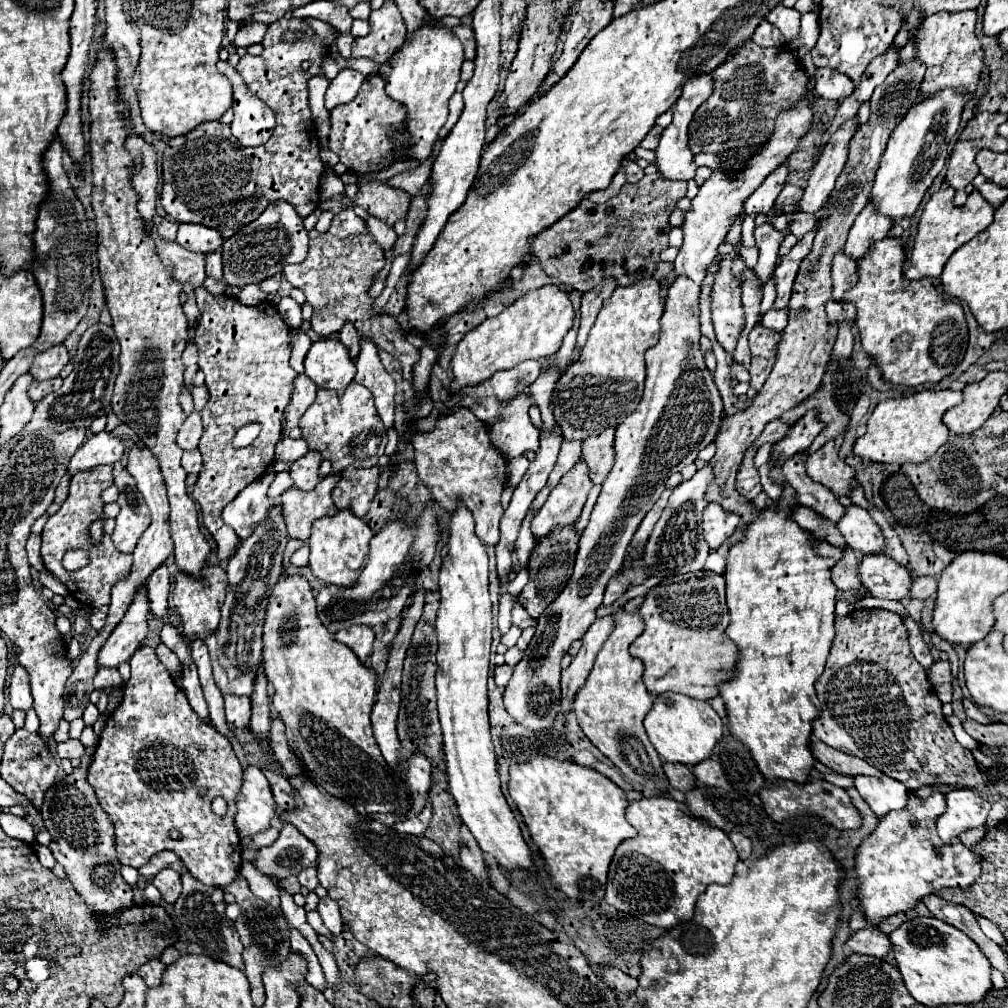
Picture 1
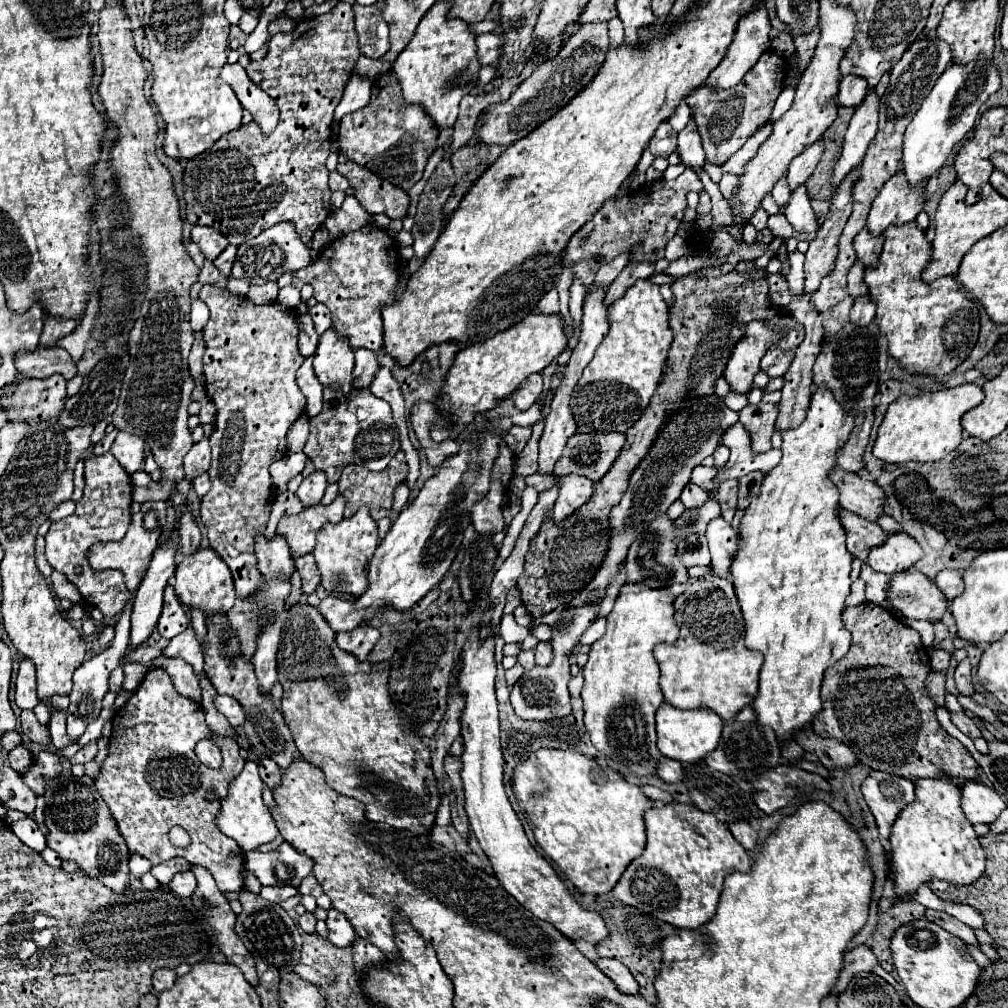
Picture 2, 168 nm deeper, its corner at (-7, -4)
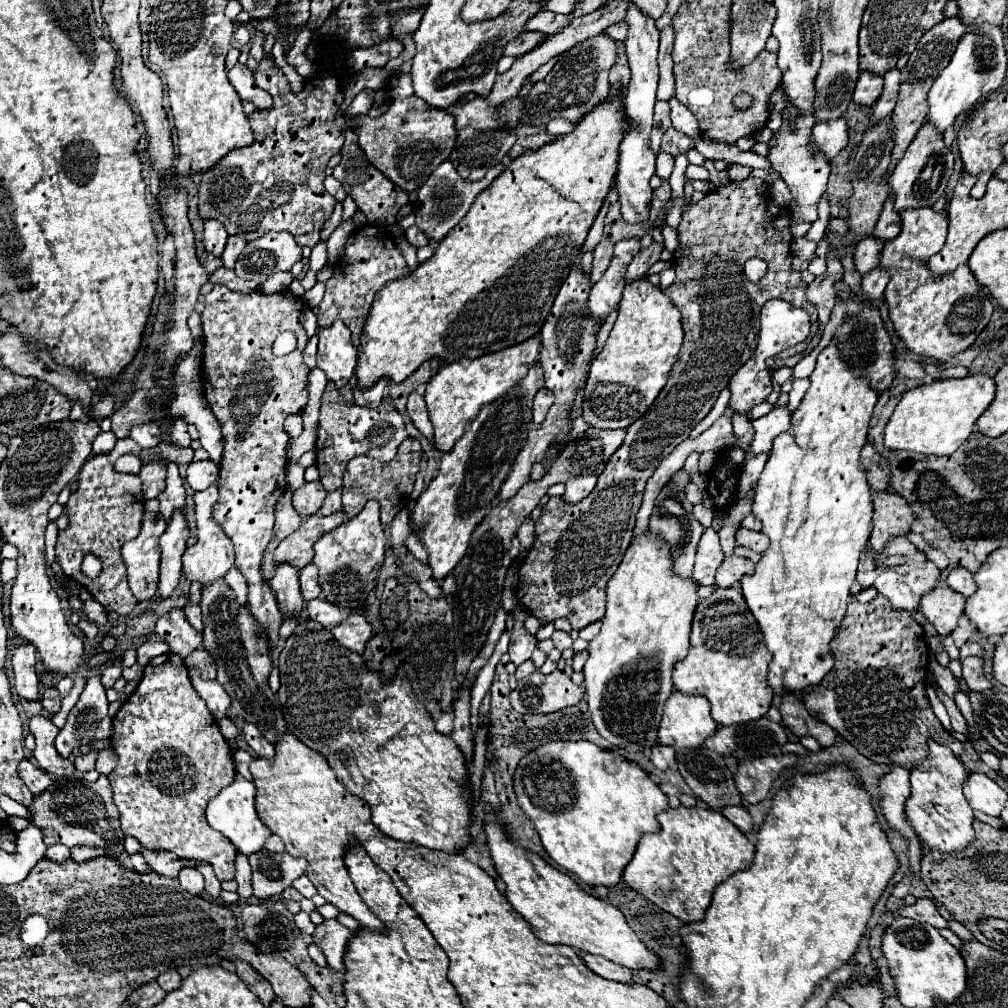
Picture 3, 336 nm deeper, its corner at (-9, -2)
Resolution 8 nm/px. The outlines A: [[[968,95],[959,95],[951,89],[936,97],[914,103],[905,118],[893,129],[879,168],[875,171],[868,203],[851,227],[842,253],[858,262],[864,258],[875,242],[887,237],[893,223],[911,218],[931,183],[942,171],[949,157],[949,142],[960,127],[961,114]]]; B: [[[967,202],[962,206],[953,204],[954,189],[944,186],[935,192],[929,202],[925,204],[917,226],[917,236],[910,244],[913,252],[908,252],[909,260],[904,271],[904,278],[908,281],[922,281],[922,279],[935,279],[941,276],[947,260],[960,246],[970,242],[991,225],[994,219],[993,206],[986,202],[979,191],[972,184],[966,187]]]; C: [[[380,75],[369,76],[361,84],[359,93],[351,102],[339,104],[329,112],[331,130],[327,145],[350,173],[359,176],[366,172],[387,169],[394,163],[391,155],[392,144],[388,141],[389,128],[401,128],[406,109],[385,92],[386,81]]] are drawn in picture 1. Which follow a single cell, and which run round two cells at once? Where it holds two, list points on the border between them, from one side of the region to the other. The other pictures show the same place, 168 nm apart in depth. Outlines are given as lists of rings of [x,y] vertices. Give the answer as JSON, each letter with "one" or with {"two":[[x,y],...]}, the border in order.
{"A":{"two":[[869,202],[876,212],[887,216],[892,223]]},"B":"one","C":"one"}

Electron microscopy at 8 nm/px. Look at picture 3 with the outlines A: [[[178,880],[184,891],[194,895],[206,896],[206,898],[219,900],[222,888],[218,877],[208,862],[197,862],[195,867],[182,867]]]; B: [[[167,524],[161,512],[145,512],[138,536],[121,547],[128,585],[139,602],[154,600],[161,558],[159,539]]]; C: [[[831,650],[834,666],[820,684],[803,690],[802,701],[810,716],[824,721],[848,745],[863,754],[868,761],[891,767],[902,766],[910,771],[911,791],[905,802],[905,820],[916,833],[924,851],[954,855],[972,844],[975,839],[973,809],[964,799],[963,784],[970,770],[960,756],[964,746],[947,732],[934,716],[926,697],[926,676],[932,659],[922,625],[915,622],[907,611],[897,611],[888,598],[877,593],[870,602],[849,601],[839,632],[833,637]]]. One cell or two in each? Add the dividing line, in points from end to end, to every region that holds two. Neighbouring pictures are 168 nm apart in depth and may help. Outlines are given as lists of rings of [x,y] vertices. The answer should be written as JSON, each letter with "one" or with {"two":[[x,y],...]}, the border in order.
{"A":{"two":[[195,866],[195,869],[204,880],[204,893]]},"B":"one","C":{"two":[[959,759],[945,745],[930,738],[926,742],[926,758],[910,771]]}}

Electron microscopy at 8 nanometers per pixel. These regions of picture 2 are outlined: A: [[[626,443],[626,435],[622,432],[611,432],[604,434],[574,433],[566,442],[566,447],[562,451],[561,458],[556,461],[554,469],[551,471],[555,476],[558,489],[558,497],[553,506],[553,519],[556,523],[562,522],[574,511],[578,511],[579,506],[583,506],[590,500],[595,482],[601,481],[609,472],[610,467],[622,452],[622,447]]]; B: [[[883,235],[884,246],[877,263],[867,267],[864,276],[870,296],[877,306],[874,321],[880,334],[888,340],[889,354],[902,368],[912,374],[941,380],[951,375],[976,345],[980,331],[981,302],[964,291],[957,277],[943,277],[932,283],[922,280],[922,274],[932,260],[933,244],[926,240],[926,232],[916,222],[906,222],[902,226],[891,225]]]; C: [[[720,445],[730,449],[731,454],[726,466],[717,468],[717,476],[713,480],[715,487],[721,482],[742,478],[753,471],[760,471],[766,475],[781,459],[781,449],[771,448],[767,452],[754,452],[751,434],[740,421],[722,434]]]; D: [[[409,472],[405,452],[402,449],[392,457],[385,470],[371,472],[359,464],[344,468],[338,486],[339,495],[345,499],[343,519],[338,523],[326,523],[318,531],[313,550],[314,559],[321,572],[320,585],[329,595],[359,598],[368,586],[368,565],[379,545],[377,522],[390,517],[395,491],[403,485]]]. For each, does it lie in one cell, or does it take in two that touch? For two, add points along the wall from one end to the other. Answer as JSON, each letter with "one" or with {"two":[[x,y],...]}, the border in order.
{"A":{"two":[[556,479],[572,473],[587,477],[594,482]]},"B":"one","C":"one","D":{"two":[[343,518],[351,516],[362,505],[366,505],[370,516],[375,521]]}}

